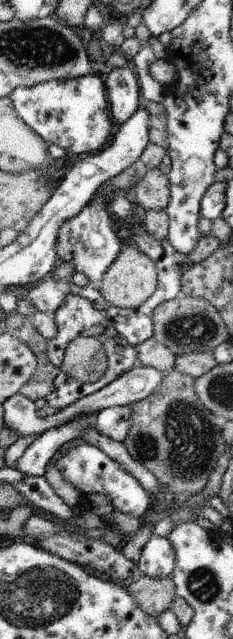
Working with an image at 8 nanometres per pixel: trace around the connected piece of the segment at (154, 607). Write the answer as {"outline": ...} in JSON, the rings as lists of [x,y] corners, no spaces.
{"outline":[[[142,574],[126,589],[137,598],[137,604],[141,606],[141,609],[155,618],[170,609],[176,596],[171,576],[166,579],[154,579]]]}

